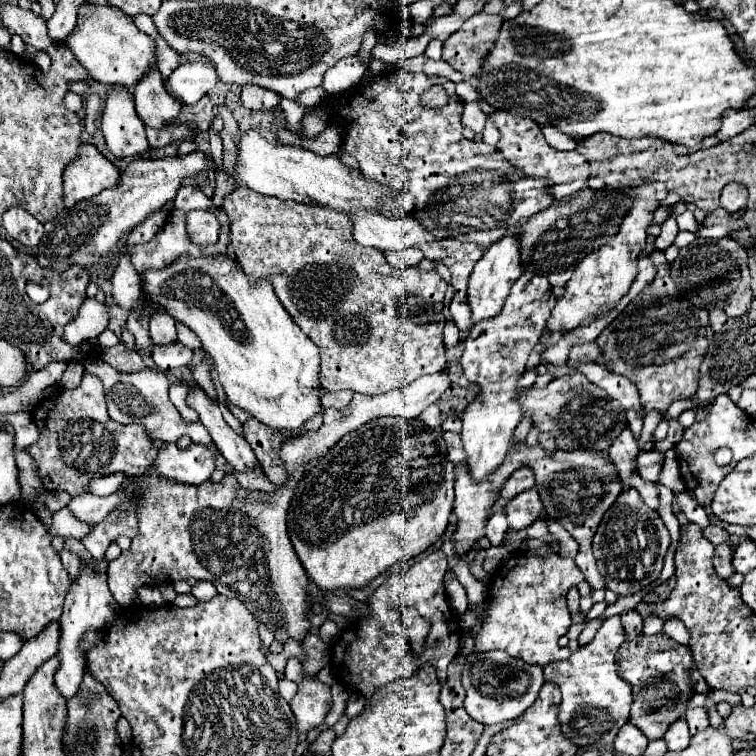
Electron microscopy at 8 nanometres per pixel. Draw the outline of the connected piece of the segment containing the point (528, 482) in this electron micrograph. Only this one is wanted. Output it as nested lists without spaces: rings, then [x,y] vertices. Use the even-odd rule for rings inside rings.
[[[521,467],[517,469],[505,483],[505,487],[501,489],[501,497],[505,501],[511,501],[511,497],[527,491],[527,489],[533,489],[535,487],[535,475],[529,467]]]

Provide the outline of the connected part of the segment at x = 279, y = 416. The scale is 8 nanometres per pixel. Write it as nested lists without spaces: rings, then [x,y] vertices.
[[[227,255],[227,257],[199,257],[199,259],[181,257],[181,259],[175,261],[175,265],[169,265],[169,267],[165,267],[165,269],[159,269],[159,271],[151,269],[149,273],[145,273],[145,275],[141,277],[141,283],[143,283],[145,295],[147,295],[153,303],[161,305],[169,315],[173,315],[177,321],[185,323],[185,325],[201,339],[203,351],[211,357],[211,361],[213,361],[213,365],[215,365],[215,369],[217,369],[217,373],[219,373],[219,383],[223,385],[225,395],[227,395],[227,399],[229,399],[231,405],[235,405],[235,407],[247,411],[253,419],[261,421],[263,425],[267,425],[267,427],[271,427],[271,429],[275,429],[275,431],[279,431],[279,433],[285,431],[285,429],[287,429],[287,431],[301,429],[311,417],[315,417],[317,413],[323,411],[323,407],[321,407],[321,383],[319,383],[319,365],[321,365],[319,349],[317,349],[317,347],[313,345],[313,341],[291,321],[291,315],[287,315],[285,307],[281,305],[281,301],[279,301],[277,295],[273,293],[271,283],[269,283],[267,279],[261,279],[257,285],[253,285],[253,283],[247,279],[247,275],[241,271],[241,265],[233,259],[233,255]]]

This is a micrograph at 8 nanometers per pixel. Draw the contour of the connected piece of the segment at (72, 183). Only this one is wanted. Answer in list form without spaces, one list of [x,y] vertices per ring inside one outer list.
[[[83,143],[79,159],[75,159],[63,173],[65,183],[65,207],[73,207],[77,201],[95,197],[103,189],[119,183],[119,169],[97,151],[95,145]]]

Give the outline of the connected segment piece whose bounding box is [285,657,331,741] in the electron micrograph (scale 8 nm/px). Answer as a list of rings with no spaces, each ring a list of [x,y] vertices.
[[[289,657],[285,667],[285,677],[297,683],[297,695],[291,701],[299,725],[299,741],[305,741],[309,729],[319,727],[327,713],[331,711],[331,689],[327,683],[321,683],[317,677],[305,675],[299,659]]]

